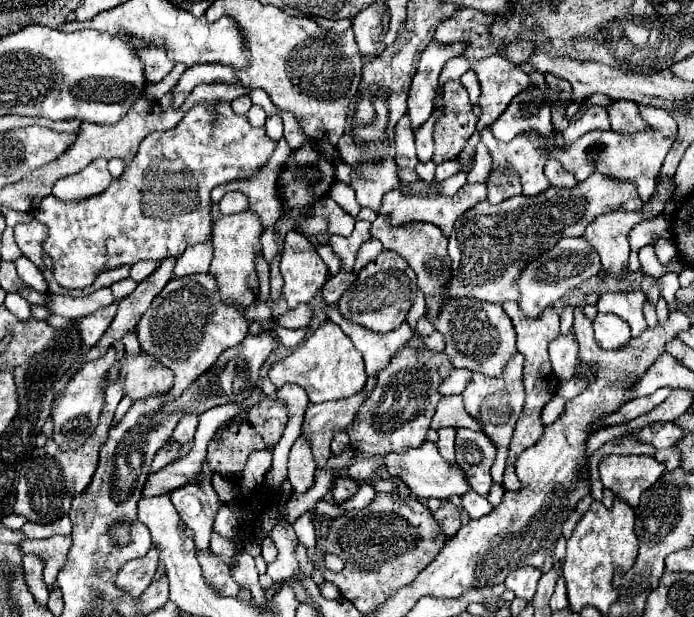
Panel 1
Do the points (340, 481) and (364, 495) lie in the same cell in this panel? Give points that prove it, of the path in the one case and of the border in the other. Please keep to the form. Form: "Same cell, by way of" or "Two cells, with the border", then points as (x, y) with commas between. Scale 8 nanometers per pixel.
Two cells, with the border (338, 503), (342, 504), (349, 500), (359, 489), (360, 483)

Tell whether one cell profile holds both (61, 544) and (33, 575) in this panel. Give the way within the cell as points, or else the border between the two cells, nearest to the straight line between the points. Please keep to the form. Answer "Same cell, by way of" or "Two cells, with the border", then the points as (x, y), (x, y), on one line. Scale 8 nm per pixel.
Two cells, with the border (23, 555), (32, 554), (40, 558), (44, 568), (44, 581), (50, 588)

